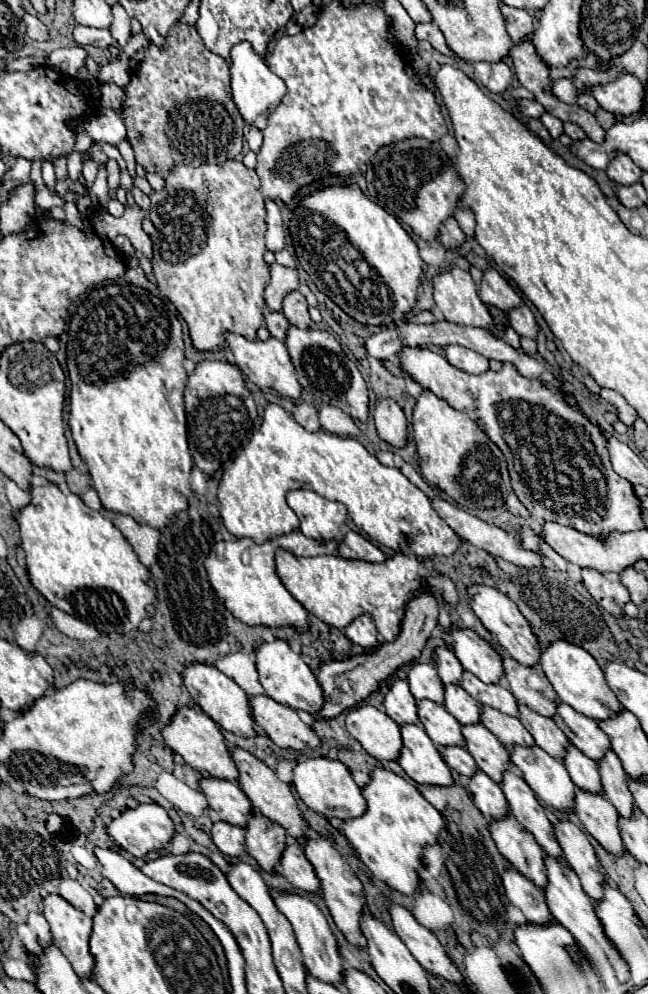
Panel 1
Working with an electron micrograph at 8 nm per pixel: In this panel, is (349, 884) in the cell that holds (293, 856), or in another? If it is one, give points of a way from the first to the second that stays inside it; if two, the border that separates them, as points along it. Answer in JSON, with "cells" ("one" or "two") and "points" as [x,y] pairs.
{"cells":"two","points":[[301,843],[305,857],[313,865],[313,869],[319,878],[321,886],[320,895]]}

